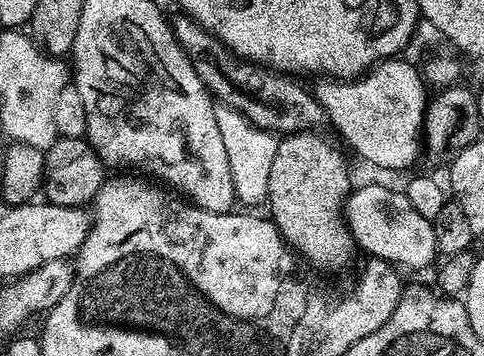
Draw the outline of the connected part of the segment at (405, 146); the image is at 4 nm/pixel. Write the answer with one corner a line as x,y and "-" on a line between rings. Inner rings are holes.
397,56
394,58
387,58
384,62
379,62
376,66
372,67
368,73
361,75
356,79
349,79
349,80
339,80
339,79
329,79
324,78
321,79
317,86
314,86
314,93
316,99
318,100
318,104
322,104
322,108
324,109
324,116
325,119
330,123
332,122
332,126
334,129
337,130
338,133
344,137
343,145
347,147
349,151
356,150
356,154
360,158
365,158
366,161
369,162
372,166
377,166
380,170
404,170
407,166
412,166
416,162
416,157
419,154
422,154
422,135
424,133
424,116
428,113
428,104
430,101
430,90
429,87
426,85
421,71
419,69
416,70
414,67
411,66
408,62
403,62
403,57

